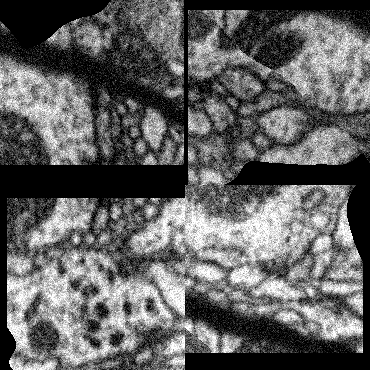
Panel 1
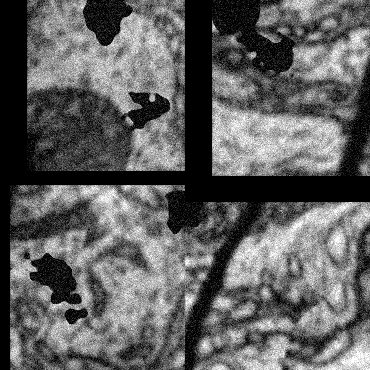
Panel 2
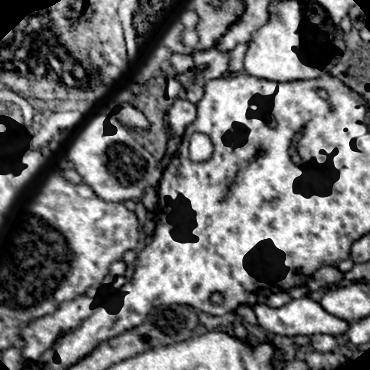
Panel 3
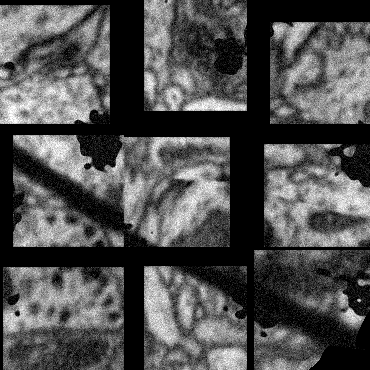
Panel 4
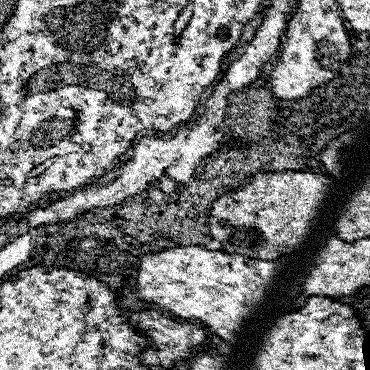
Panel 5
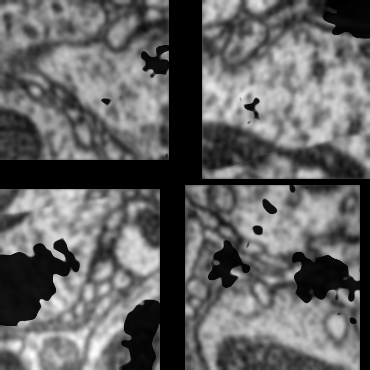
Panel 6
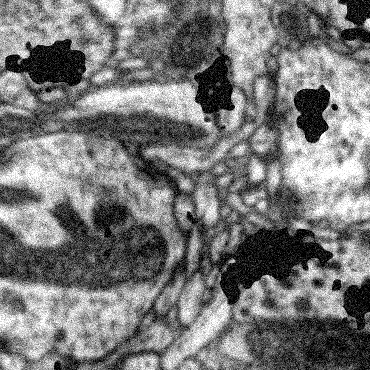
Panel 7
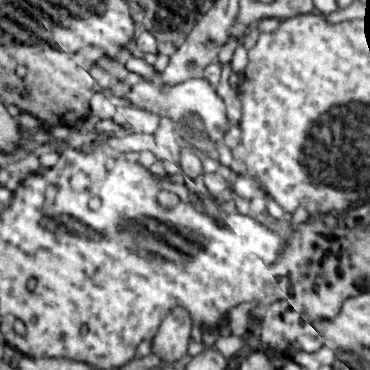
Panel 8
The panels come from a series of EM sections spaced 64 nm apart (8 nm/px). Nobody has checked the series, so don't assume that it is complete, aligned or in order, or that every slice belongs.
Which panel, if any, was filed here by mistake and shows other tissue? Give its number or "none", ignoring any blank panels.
5

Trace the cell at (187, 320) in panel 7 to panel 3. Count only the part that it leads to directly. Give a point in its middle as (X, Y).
(303, 317)

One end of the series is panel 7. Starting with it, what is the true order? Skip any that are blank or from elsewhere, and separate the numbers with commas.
7, 4, 1, 8, 6, 2, 3

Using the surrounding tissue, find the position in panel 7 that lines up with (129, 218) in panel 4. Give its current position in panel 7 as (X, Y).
(201, 182)

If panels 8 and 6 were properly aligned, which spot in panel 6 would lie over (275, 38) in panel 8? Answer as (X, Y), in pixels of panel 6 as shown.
(56, 306)

